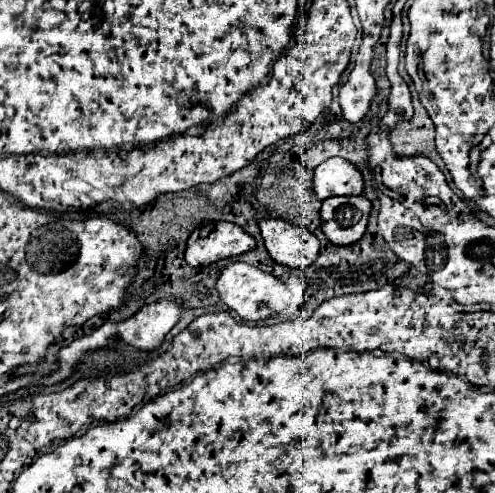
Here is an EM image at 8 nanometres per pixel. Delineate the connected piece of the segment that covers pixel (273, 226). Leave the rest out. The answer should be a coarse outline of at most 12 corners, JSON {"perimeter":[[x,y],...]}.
{"perimeter":[[275,218],[259,228],[275,262],[315,264],[321,242],[307,228]]}

